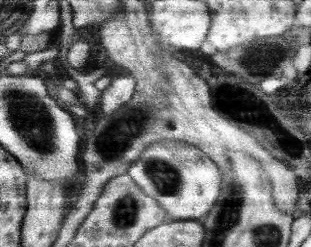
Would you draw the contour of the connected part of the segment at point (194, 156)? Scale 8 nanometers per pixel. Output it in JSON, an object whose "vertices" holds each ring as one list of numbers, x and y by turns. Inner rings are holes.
{"vertices":[[172,140,158,142,144,152,129,173,150,196,159,200,176,220,207,216,222,196,224,178,218,164,206,152,190,144,176,144]]}

